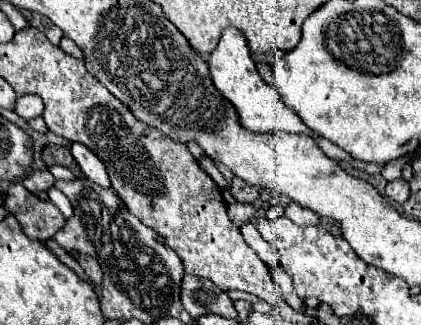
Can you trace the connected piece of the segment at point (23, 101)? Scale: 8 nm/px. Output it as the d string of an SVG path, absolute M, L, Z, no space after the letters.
M22 96L18 98L18 104L16 104L16 114L24 120L30 120L30 118L36 118L36 116L42 116L42 110L44 110L44 104L38 96Z

